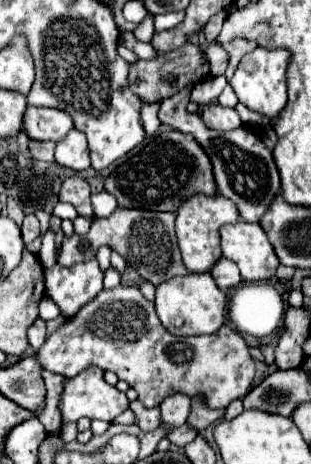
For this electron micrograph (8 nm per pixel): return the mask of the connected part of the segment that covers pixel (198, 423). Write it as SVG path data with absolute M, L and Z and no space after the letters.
M197 397L193 399L193 405L191 405L191 413L187 417L187 423L195 429L195 431L203 431L205 427L209 427L213 421L217 421L219 417L223 417L225 409L209 409L205 407L205 403Z

